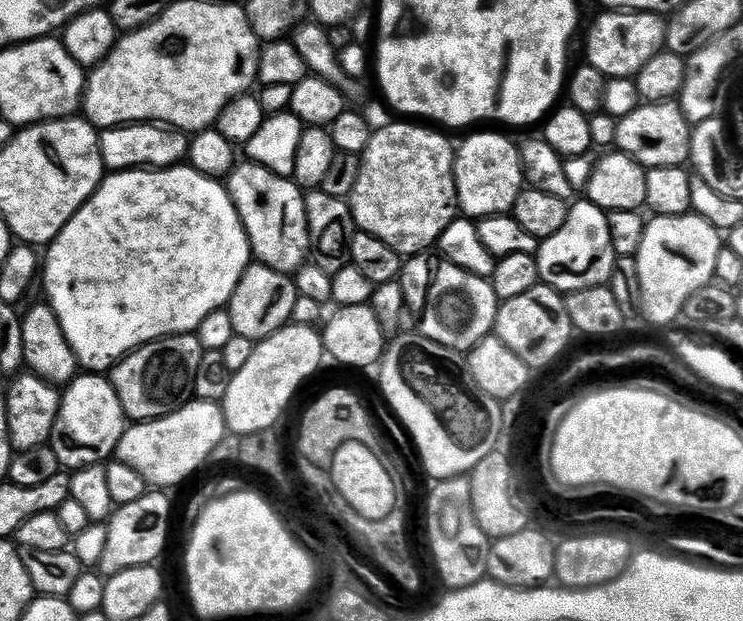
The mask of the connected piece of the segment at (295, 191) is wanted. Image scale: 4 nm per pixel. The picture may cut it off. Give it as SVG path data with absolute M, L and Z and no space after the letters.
M240 162L227 177L226 187L244 223L253 257L279 272L292 274L302 268L309 259L312 243L306 222L305 193L300 185L287 176L266 170L261 164Z

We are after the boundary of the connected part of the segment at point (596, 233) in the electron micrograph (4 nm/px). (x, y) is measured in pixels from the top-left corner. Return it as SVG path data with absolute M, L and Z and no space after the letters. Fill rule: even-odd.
M587 198L578 200L569 207L562 230L543 240L535 255L541 281L561 294L607 285L618 262L614 242L610 242L608 213Z

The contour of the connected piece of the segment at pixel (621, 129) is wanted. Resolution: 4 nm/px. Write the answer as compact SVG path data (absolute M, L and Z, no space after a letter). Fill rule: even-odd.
M641 103L630 114L619 117L616 126L615 147L627 156L632 156L646 170L687 165L692 155L692 128L682 114L679 103Z

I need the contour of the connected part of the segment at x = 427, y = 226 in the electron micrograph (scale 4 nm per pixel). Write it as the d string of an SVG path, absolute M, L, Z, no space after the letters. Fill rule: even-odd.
M416 122L404 123L408 124L388 124L385 128L377 127L373 131L366 150L360 156L360 173L358 182L354 182L350 203L359 231L374 234L374 238L382 238L386 246L407 258L427 253L427 248L435 249L439 245L446 226L450 226L458 218L460 199L456 189L454 144L442 133L431 132L428 129L431 127Z

